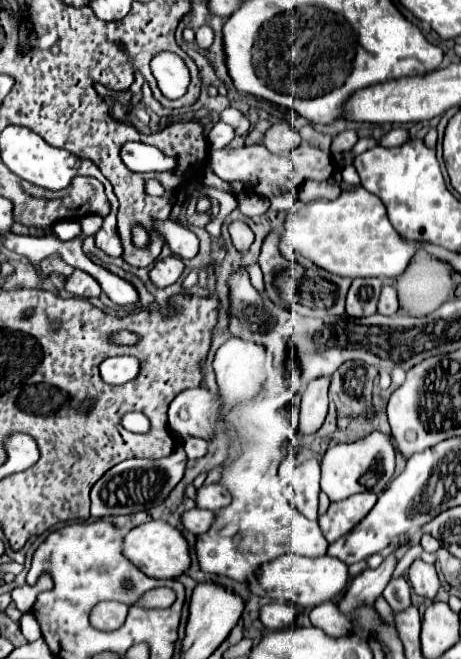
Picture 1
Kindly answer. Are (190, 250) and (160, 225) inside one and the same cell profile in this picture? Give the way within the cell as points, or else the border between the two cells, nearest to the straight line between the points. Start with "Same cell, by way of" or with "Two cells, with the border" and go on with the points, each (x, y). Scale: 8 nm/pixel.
Same cell, by way of (175, 235)

